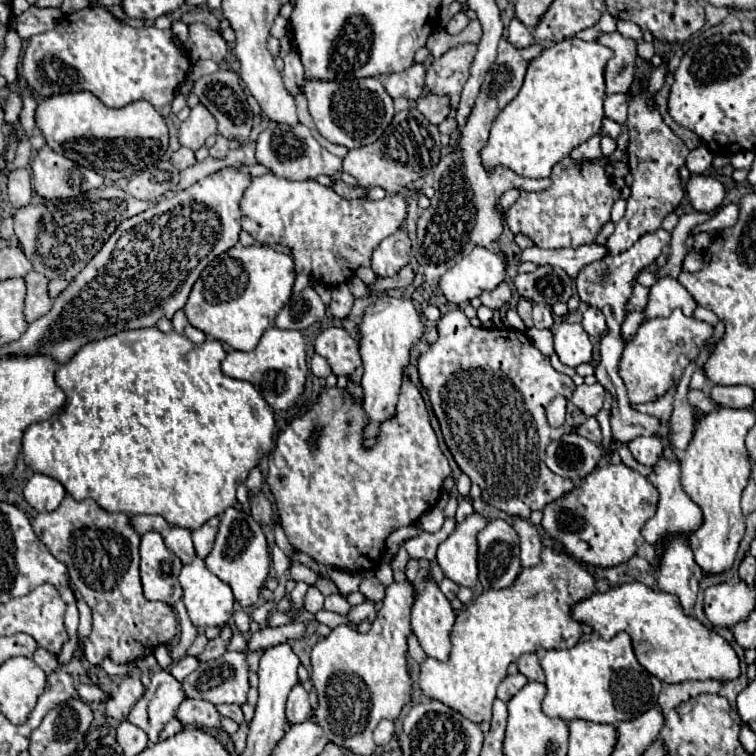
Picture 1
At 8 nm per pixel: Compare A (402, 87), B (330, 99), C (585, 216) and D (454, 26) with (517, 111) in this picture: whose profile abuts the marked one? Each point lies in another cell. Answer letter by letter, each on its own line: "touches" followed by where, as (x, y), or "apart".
A: apart
B: apart
C: touches (556, 163)
D: apart

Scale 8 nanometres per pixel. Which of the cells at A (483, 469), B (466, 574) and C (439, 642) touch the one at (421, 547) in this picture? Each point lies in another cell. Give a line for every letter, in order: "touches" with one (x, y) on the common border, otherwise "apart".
A: apart
B: touches (444, 539)
C: touches (420, 558)

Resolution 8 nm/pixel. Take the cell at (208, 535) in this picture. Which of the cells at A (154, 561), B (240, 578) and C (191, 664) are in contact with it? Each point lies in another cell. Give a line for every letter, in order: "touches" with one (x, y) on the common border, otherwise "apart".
A: apart
B: touches (214, 539)
C: apart

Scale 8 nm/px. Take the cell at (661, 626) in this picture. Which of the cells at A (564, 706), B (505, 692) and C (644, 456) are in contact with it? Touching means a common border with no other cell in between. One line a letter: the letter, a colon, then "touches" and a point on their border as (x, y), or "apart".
A: touches (633, 653)
B: apart
C: apart

